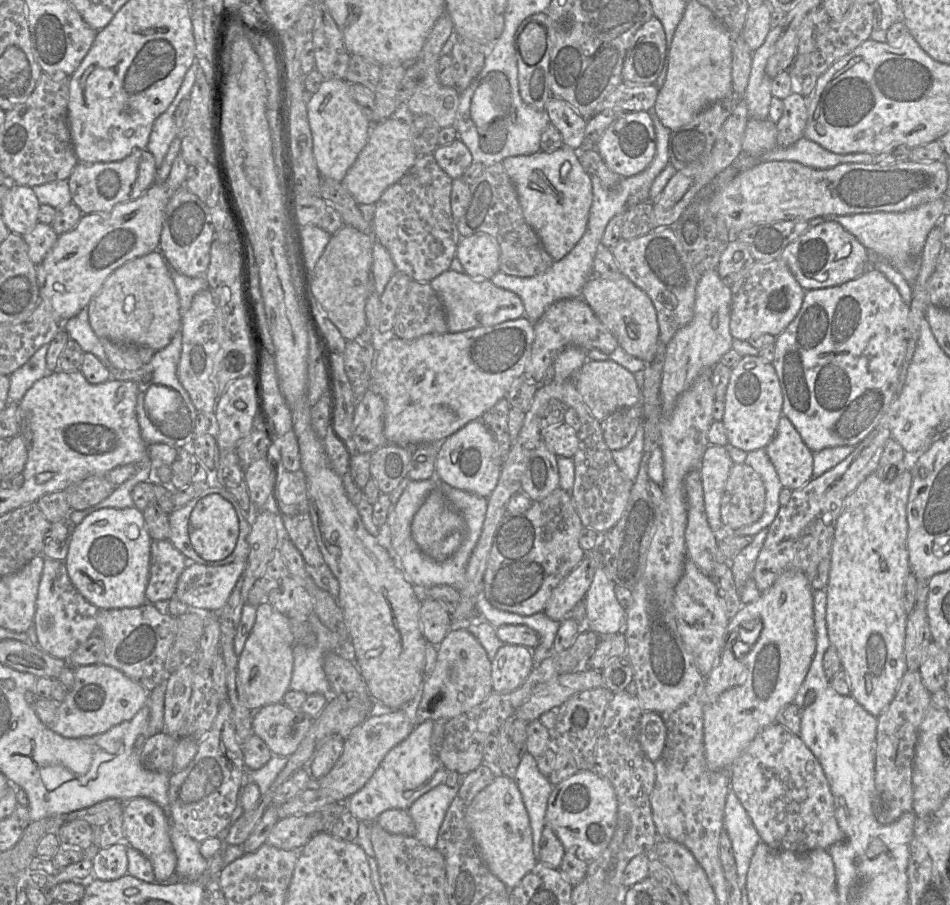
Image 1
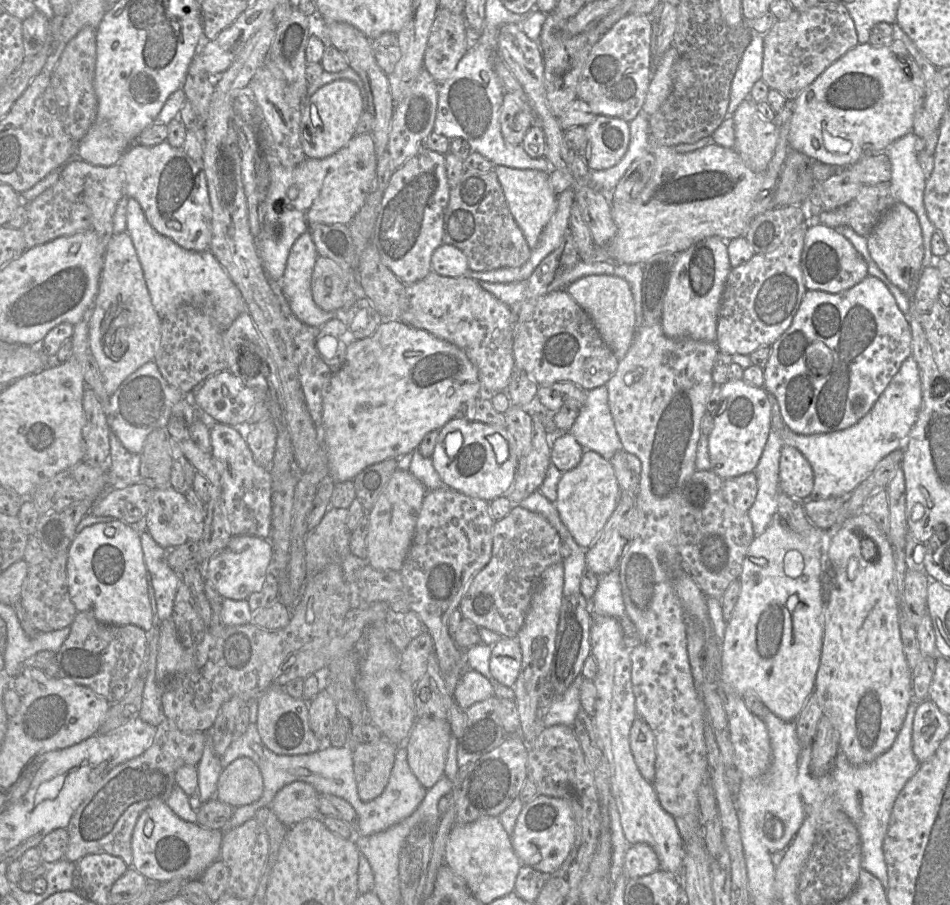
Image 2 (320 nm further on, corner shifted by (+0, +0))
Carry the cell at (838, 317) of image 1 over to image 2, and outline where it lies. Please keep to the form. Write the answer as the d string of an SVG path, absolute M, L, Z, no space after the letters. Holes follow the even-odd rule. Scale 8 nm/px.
M868 275L863 281L841 293L828 293L825 291L807 289L800 307L793 318L792 324L771 346L771 354L764 367L764 389L777 400L785 425L794 433L814 435L841 431L853 426L869 413L891 380L898 373L903 362L910 357L910 355L912 355L912 332L908 316L902 313L895 297L879 278ZM816 342L822 343L831 353L832 364L828 373L825 375L816 375L811 371L807 362L807 348Z

